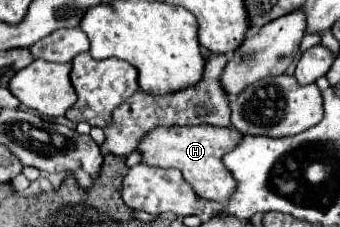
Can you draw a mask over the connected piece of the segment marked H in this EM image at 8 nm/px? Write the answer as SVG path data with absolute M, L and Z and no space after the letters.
M156 127L152 129L142 143L138 143L138 151L142 155L144 165L162 167L162 169L180 169L186 183L196 191L198 197L208 201L224 203L230 199L232 191L236 189L236 181L224 169L222 155L232 151L236 143L240 143L240 133L236 129L222 129L222 127Z

